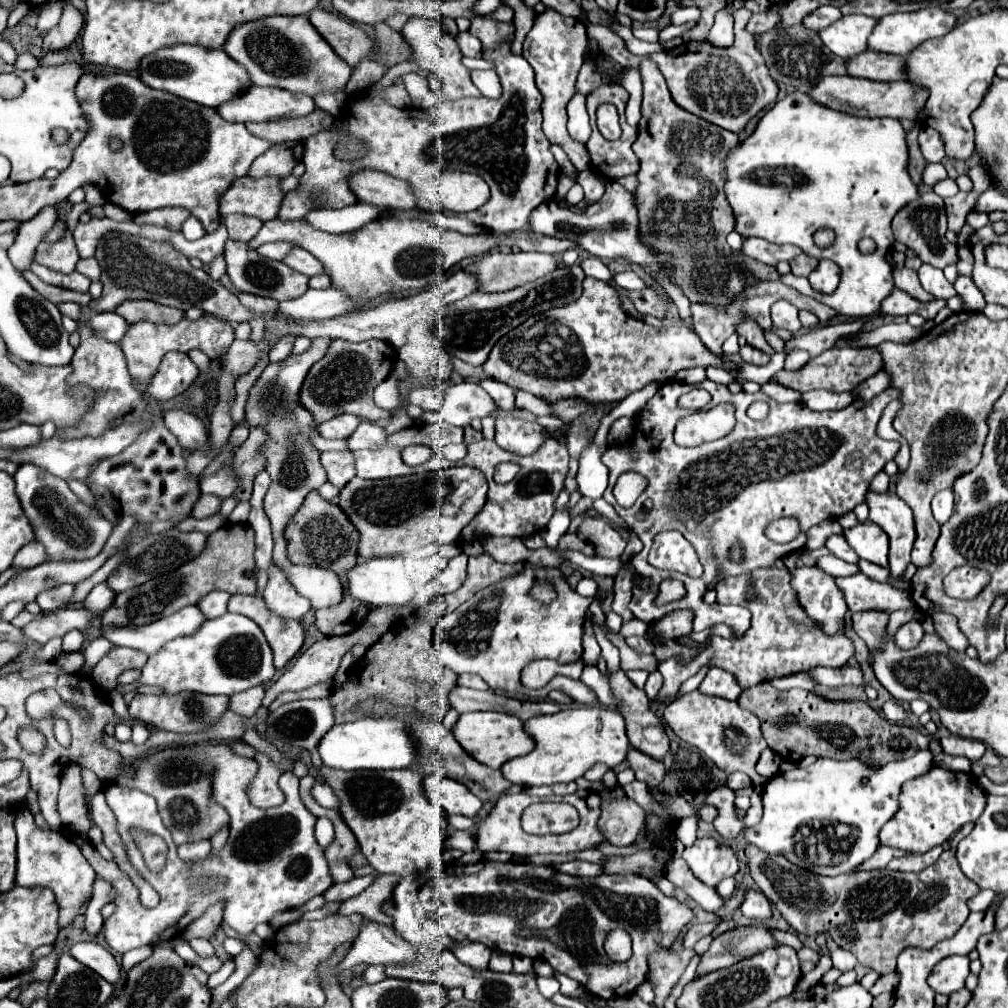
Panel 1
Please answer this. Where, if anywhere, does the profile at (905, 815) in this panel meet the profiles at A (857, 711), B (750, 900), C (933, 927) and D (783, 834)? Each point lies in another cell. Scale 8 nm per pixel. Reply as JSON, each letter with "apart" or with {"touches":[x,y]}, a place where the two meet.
{"A":"apart","B":"apart","C":{"touches":[962,826]},"D":{"touches":[898,800]}}

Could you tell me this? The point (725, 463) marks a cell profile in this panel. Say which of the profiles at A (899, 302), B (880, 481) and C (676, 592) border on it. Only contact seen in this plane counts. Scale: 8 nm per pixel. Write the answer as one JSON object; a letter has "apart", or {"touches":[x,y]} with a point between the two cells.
{"A":"apart","B":{"touches":[872,479]},"C":{"touches":[674,600]}}

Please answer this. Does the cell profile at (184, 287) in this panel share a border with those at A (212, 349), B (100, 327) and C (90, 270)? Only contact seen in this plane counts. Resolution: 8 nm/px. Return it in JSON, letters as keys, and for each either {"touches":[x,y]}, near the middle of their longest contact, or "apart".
{"A":{"touches":[216,317]},"B":{"touches":[102,312]},"C":{"touches":[98,265]}}

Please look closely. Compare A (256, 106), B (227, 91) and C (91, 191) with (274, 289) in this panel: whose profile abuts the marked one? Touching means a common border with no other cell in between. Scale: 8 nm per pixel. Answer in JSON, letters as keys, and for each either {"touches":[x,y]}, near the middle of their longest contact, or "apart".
{"A":"apart","B":"apart","C":"apart"}

